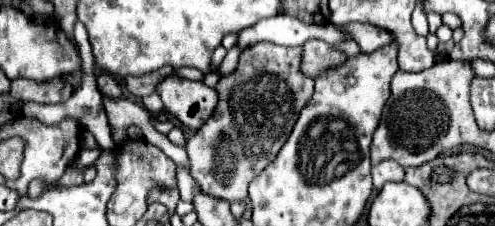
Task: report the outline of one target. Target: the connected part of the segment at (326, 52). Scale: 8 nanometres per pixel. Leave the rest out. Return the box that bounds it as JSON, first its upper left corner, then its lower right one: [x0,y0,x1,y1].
[302,40,346,78]

